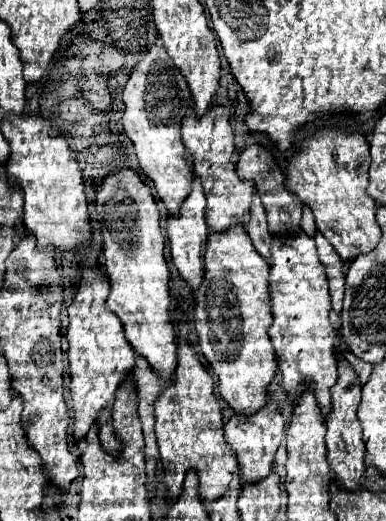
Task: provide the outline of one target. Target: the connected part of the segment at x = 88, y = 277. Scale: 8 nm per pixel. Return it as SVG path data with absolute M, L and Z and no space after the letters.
M87 267L83 271L83 279L79 283L79 291L69 305L69 327L67 327L67 341L69 341L69 391L73 401L73 435L77 439L85 437L91 423L99 423L99 437L103 449L109 453L119 451L119 441L113 433L111 425L111 411L115 401L115 389L121 379L135 367L133 349L123 335L121 321L115 313L105 309L105 301L109 297L109 277L103 273L101 267Z

